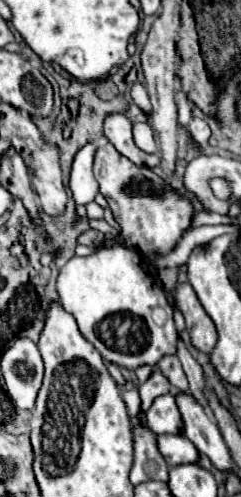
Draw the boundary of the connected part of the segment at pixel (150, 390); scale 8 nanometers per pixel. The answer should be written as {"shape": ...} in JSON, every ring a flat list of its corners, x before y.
{"shape":[[155,369,151,373,151,377,139,385,139,395,143,401,143,423,145,423,145,411,151,407,153,399,159,395,165,395,169,391,171,391,171,383,167,381,167,377,159,369]]}

